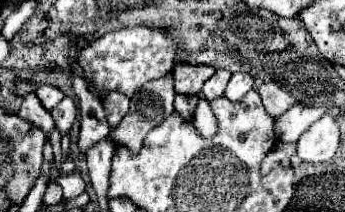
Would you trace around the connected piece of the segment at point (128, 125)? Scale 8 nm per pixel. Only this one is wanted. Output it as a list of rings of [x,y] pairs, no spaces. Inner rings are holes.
[[[168,76],[168,80],[152,80],[152,84],[146,84],[136,92],[136,96],[132,96],[130,112],[110,132],[112,144],[126,146],[132,154],[140,152],[146,134],[174,112],[174,94],[172,76]]]

